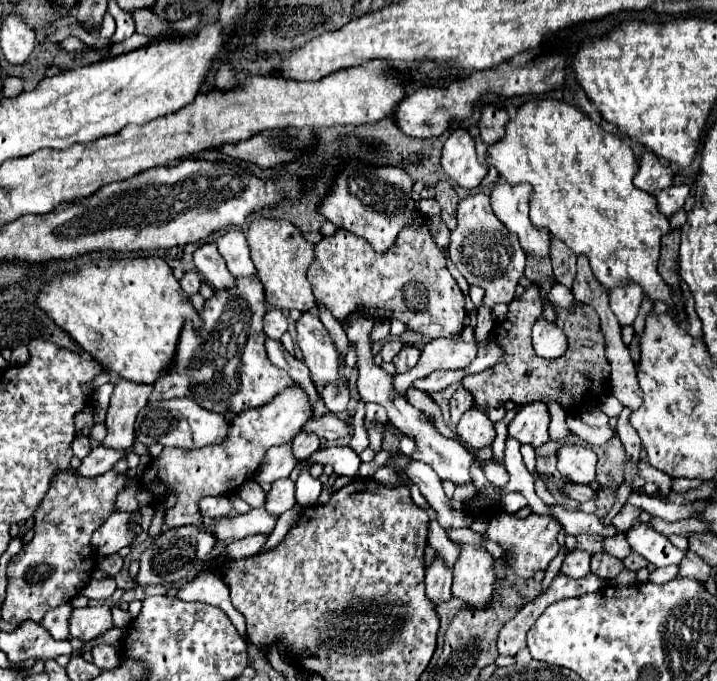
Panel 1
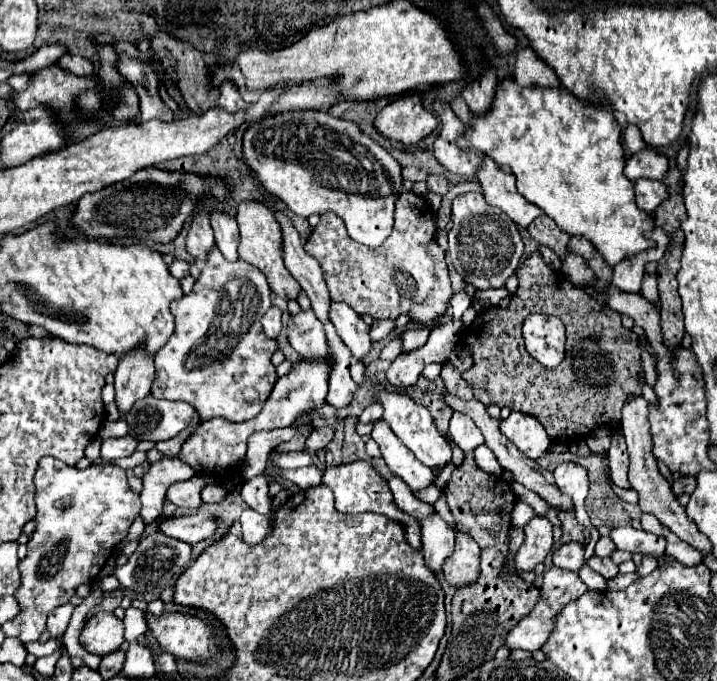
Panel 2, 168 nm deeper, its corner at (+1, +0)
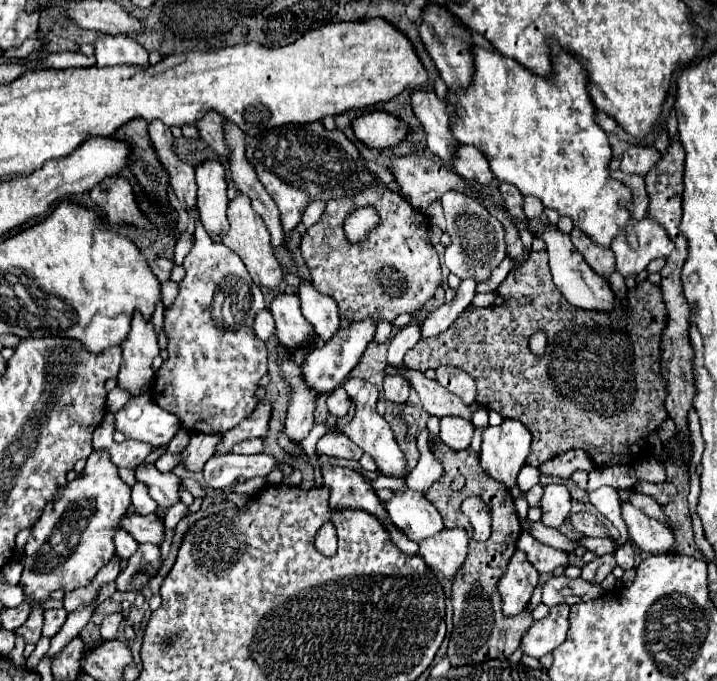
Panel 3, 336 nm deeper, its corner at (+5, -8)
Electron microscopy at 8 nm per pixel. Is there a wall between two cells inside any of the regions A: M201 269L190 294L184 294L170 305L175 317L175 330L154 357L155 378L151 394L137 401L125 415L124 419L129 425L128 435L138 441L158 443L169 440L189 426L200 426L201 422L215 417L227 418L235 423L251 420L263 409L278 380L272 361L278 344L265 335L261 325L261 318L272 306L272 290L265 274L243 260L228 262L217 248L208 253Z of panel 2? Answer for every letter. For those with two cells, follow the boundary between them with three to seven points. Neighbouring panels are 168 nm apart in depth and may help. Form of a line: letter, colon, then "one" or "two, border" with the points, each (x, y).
A: two, border (150, 395), (158, 398), (186, 401), (196, 411), (202, 421)

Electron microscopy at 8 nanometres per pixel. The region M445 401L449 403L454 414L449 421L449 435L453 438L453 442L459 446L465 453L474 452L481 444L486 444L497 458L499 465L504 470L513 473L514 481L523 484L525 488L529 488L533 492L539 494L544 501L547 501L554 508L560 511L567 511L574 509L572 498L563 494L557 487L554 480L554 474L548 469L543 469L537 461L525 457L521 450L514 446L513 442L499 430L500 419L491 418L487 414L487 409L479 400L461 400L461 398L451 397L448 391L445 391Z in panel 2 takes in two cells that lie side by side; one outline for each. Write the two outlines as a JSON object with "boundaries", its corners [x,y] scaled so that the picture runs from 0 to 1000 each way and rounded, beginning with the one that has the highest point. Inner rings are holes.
{"boundaries":[[[[621,574],[621,580],[621,589],[626,592],[632,604],[643,605],[643,608],[650,608],[650,611],[658,614],[665,628],[671,631],[678,655],[688,664],[696,683],[699,683],[703,690],[715,695],[718,708],[724,708],[724,711],[729,711],[732,717],[738,717],[738,720],[752,725],[759,736],[763,736],[770,744],[781,747],[781,750],[801,747],[798,731],[780,720],[770,692],[757,689],[749,677],[732,671],[732,667],[727,665],[727,661],[724,661],[721,655],[717,655],[715,649],[711,649],[699,631],[696,631],[697,615],[685,614],[685,611],[679,608],[679,601],[674,592],[668,590],[665,586],[650,589],[643,587],[643,584],[629,583],[625,574]]],[[[633,604],[625,631],[632,649],[649,665],[661,664],[667,655],[675,652],[671,631],[665,628],[658,614],[643,605]]]]}

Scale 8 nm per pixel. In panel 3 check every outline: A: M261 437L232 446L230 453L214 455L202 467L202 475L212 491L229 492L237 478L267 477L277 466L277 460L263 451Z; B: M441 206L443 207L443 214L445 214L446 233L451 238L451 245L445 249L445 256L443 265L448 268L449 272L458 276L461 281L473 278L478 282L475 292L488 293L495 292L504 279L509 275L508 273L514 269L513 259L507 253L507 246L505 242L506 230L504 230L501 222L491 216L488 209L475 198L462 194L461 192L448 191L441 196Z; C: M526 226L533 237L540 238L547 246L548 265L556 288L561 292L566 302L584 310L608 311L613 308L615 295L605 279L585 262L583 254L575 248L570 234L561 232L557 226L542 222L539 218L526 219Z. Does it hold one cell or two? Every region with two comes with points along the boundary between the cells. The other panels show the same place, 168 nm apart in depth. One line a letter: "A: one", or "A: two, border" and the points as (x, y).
A: two, border (230, 453), (246, 454), (261, 453)
B: two, border (507, 254), (490, 275), (478, 283)
C: one

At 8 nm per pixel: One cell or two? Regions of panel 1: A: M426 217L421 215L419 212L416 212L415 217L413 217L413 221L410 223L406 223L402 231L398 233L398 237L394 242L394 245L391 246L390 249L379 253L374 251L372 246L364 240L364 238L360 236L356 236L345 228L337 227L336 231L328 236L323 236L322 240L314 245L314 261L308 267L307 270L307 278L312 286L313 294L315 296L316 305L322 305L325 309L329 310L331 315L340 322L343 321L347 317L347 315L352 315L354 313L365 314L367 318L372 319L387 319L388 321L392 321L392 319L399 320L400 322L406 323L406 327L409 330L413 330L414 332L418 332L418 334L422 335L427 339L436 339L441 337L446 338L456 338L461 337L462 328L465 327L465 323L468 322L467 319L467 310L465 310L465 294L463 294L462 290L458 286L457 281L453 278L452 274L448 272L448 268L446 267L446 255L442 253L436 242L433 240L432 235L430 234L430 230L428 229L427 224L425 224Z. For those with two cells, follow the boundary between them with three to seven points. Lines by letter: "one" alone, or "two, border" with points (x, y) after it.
A: one

